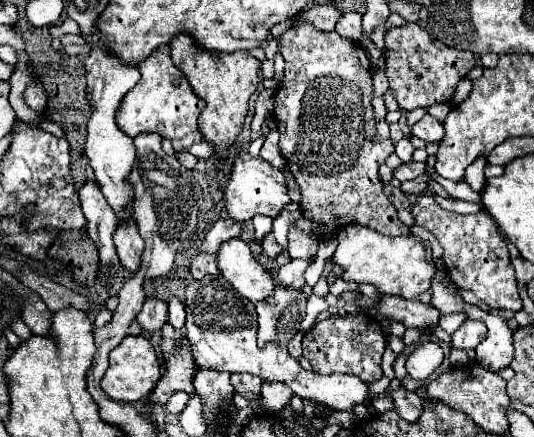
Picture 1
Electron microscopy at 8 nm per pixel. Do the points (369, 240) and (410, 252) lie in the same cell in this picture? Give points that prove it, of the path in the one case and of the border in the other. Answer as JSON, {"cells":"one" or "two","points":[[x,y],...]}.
{"cells":"one","points":[[390,251]]}

